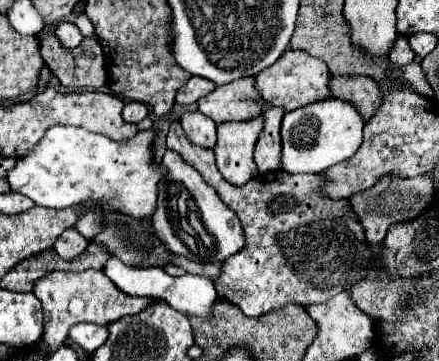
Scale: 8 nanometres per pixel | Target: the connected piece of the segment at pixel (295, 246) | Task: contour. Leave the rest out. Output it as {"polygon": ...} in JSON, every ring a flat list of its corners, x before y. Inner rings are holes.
{"polygon":[[177,119,169,121,167,147,195,167,243,223,247,247,223,263,223,273,215,287,219,299,231,301,245,315,259,317,289,303,303,307,325,303,337,293,349,291,373,267,375,253,365,239,357,213,349,199,331,199,323,193,323,185,327,183,323,175,273,171,257,175,243,187,231,187,219,175,213,151,191,143]]}

